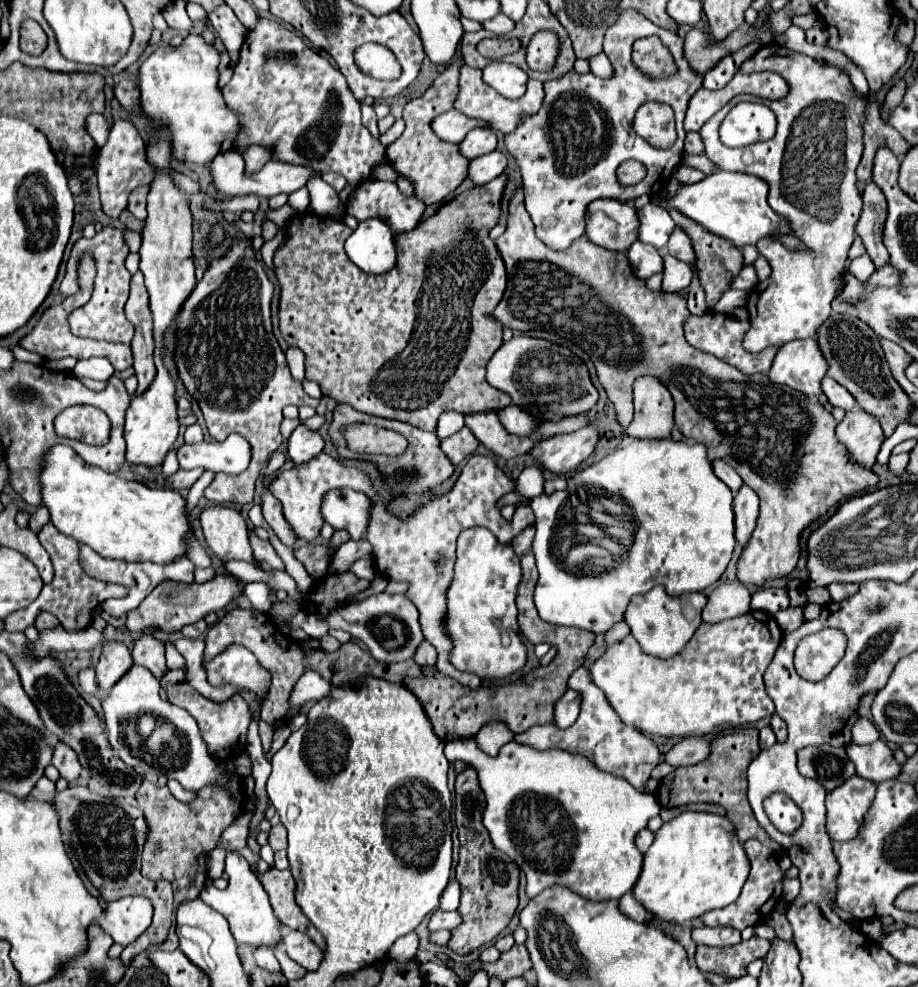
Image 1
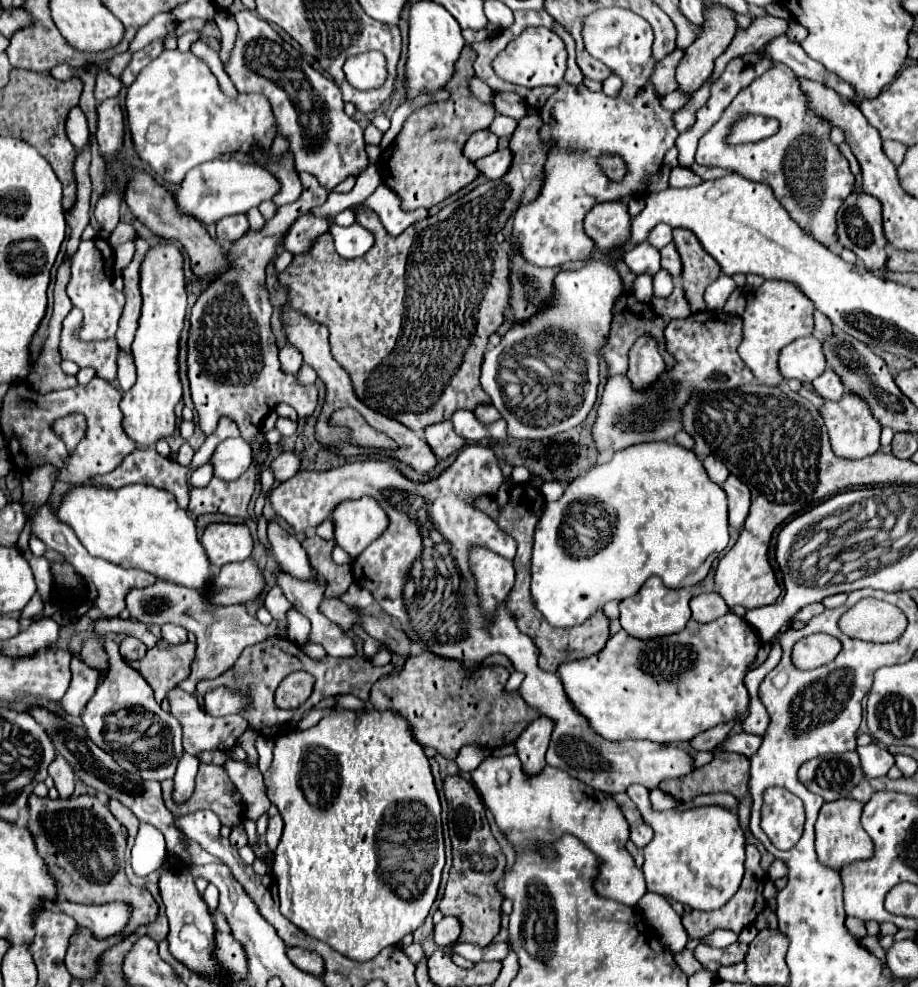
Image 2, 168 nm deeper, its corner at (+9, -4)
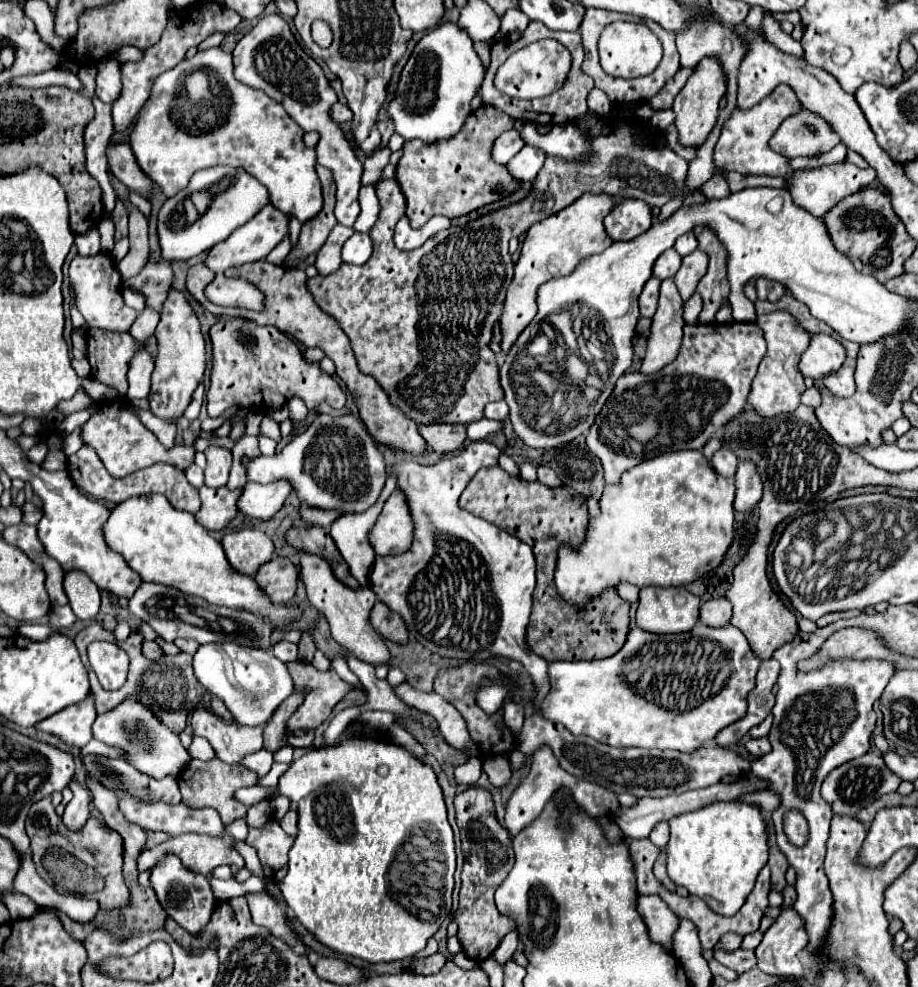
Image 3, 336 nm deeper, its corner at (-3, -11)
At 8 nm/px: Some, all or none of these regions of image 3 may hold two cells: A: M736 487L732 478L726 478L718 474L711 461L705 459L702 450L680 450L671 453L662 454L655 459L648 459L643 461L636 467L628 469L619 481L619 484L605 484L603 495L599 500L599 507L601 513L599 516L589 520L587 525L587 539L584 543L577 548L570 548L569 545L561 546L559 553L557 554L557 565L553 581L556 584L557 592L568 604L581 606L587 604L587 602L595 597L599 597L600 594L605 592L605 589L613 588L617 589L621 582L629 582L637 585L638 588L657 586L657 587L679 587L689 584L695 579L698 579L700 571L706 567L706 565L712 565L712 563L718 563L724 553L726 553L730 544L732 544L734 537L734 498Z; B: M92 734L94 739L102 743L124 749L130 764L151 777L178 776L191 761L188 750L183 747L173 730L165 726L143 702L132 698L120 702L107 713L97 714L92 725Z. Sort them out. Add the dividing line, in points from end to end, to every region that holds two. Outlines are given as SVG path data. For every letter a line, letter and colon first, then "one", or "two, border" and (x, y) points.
A: one
B: one

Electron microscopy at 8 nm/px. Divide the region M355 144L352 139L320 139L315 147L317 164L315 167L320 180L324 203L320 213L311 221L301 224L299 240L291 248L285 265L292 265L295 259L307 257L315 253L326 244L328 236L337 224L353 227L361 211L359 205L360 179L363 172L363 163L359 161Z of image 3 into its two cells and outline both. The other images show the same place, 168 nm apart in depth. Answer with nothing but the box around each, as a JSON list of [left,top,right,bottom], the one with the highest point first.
[[315,139,363,227],[285,164,337,266]]

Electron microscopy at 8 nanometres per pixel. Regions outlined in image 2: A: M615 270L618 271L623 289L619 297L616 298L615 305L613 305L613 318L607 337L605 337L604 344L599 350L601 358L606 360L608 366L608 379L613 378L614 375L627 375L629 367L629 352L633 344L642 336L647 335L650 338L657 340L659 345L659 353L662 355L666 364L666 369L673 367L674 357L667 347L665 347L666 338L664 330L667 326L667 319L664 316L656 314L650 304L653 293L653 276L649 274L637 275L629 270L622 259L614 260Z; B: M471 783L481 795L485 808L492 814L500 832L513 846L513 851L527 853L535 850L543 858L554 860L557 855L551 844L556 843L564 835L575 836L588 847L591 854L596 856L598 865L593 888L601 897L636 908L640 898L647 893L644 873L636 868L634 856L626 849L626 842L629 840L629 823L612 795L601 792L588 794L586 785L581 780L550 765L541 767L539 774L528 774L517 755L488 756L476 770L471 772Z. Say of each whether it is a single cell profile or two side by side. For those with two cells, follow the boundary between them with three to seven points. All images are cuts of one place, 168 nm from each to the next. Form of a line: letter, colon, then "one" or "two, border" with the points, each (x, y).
A: two, border (637, 275), (633, 280), (632, 292), (641, 301), (649, 303)
B: one

